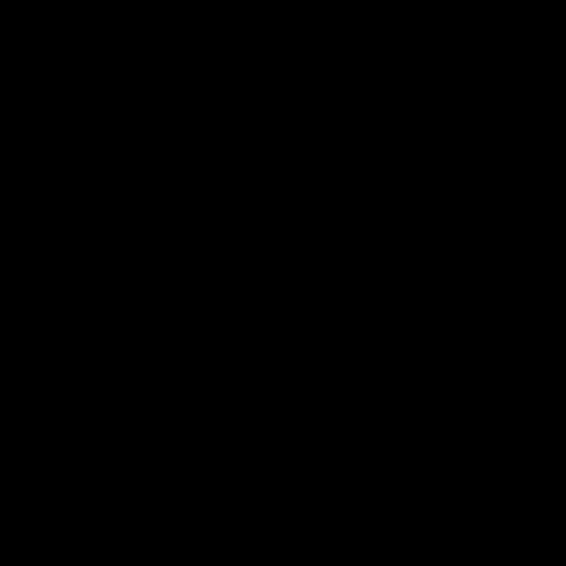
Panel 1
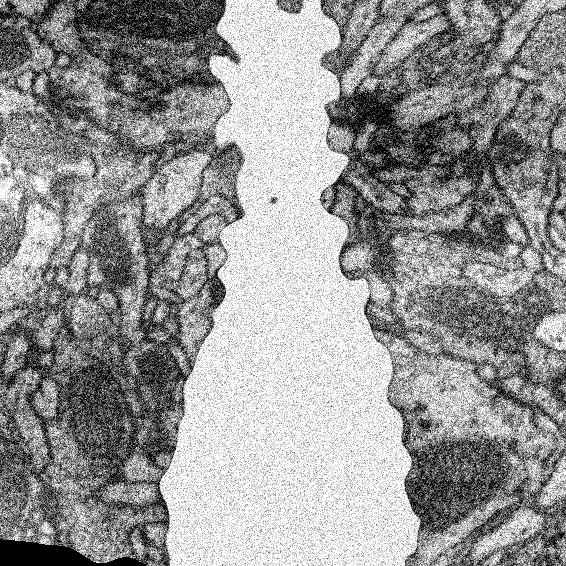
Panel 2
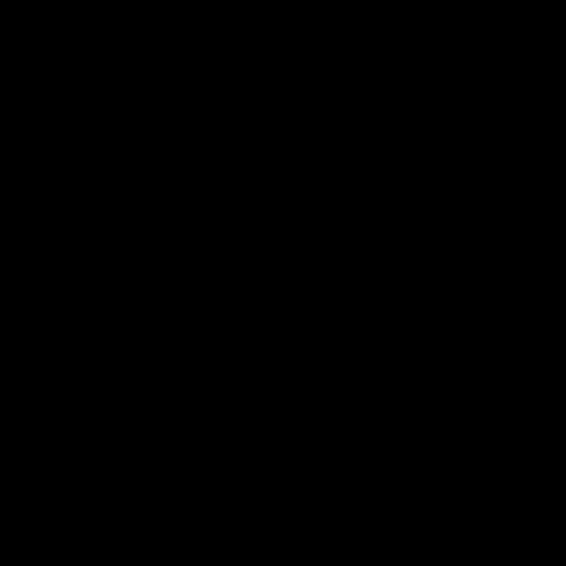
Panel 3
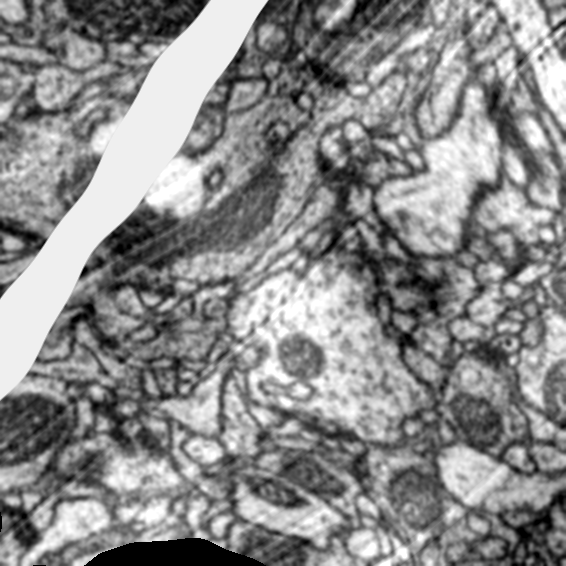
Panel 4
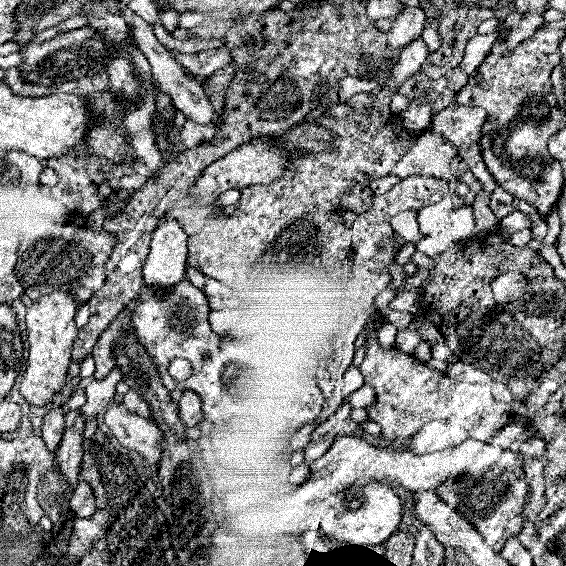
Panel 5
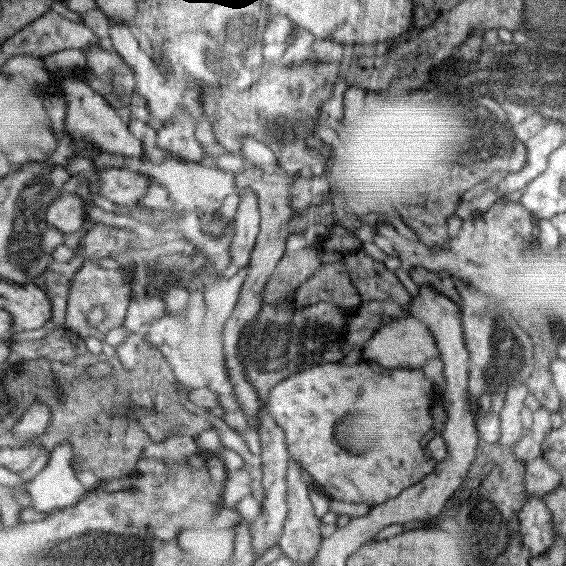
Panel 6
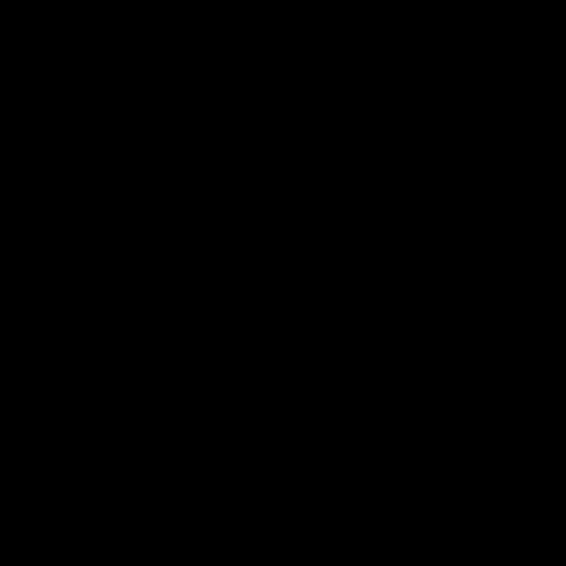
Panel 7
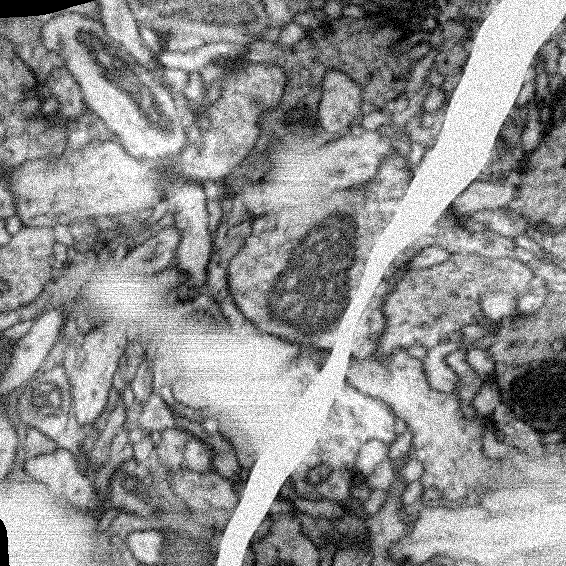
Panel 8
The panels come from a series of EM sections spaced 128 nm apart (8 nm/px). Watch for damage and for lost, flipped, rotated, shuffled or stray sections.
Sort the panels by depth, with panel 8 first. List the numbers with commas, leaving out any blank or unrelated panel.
8, 5, 2, 6, 4

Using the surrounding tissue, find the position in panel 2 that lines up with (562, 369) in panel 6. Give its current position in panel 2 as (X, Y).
(44, 231)

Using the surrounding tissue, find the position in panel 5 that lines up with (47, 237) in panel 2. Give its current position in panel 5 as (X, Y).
(60, 347)

